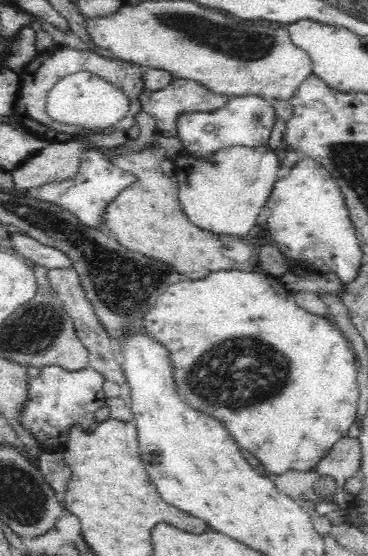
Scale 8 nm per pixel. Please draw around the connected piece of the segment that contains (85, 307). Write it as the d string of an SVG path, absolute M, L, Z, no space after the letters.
M75 267L49 269L47 270L46 277L52 291L57 294L57 297L67 308L67 311L71 313L70 316L73 319L77 336L89 350L89 366L95 369L95 371L102 373L107 380L119 383L122 389L121 397L126 398L126 401L129 402L129 387L125 381L125 376L123 376L122 365L113 347L112 338L107 334L107 330L103 328L99 318L97 318L93 304L87 299L87 294L85 294L85 290L81 285L78 271Z

